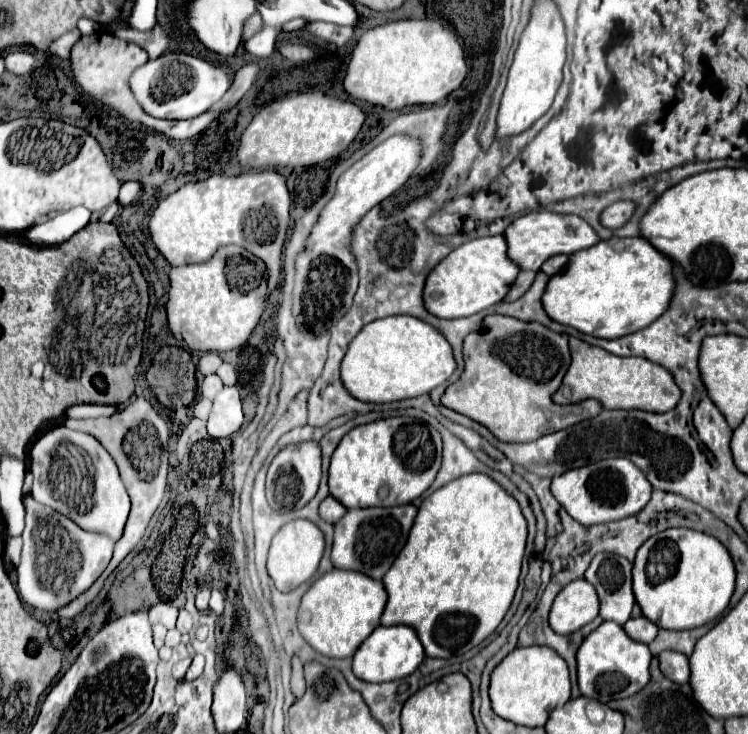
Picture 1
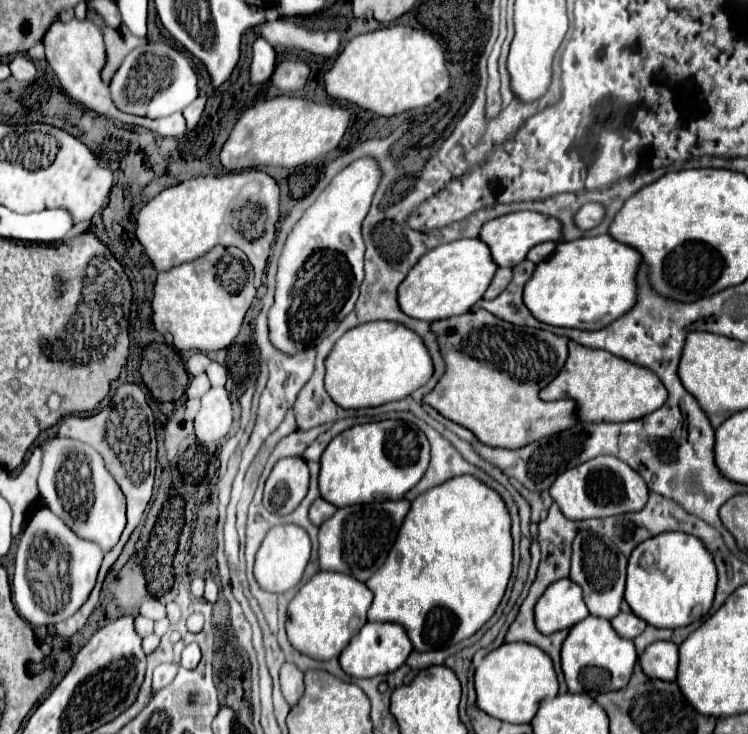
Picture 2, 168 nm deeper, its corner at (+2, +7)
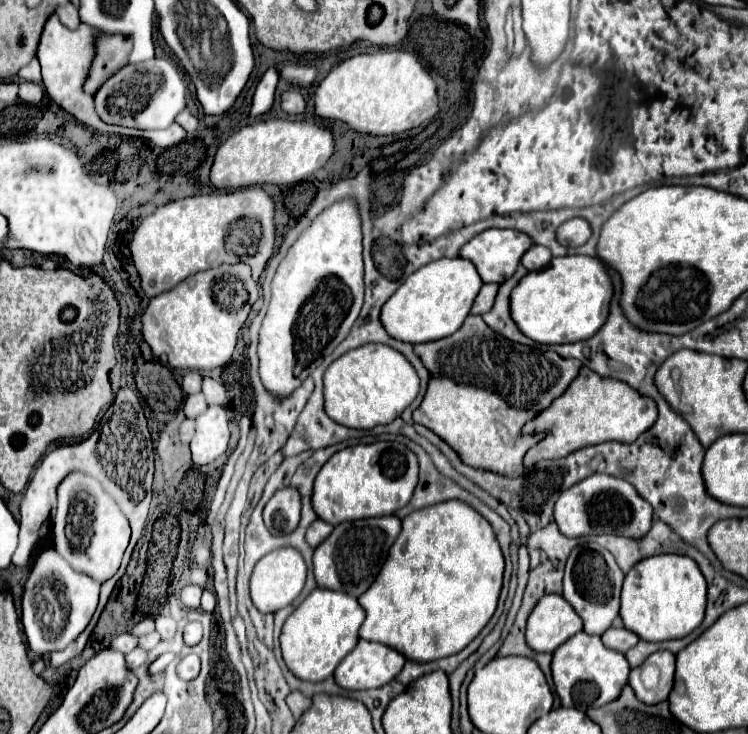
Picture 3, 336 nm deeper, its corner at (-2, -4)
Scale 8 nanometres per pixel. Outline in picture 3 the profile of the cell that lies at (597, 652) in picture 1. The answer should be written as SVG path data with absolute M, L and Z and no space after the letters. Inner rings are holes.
M578 633L562 643L554 651L552 659L552 679L562 707L574 707L586 711L588 707L602 707L620 697L622 687L628 683L630 665L624 653L608 649L600 635Z

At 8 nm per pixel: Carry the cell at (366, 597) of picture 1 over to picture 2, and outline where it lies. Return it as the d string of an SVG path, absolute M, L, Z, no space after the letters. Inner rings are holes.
M316 572L288 604L288 640L298 652L314 660L330 660L338 656L366 624L366 612L370 604L372 592L358 580L352 580L348 574Z

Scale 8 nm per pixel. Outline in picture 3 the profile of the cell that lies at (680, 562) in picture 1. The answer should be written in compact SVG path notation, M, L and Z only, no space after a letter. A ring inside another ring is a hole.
M652 555L636 563L622 587L620 615L624 627L634 631L644 641L668 641L690 635L706 615L708 583L694 559L686 555Z

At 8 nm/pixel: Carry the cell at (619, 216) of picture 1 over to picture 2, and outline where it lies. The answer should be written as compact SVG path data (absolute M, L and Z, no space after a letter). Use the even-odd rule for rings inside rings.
M584 204L576 214L574 214L574 224L580 228L580 230L590 230L594 226L600 224L604 216L604 208L600 204Z

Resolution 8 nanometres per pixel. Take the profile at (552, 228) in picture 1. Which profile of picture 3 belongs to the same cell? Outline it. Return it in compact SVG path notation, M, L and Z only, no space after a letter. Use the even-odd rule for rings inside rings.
M486 229L460 249L460 257L470 259L476 265L484 283L504 283L506 279L510 279L516 273L516 267L520 265L524 251L528 251L532 245L534 245L532 239L528 239L528 235L524 235L522 231L516 231L516 229Z

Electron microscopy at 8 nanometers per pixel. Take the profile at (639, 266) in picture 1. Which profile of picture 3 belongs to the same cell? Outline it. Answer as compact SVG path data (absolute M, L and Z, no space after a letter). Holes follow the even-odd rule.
M564 255L554 257L546 269L528 273L516 285L510 295L510 313L518 329L538 343L576 343L590 339L604 325L612 295L612 277L602 259L588 255Z

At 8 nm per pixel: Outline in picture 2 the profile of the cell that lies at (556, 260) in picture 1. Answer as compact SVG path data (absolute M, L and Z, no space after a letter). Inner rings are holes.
M542 242L542 244L536 244L530 252L528 252L528 260L530 262L534 262L534 264L538 264L540 260L546 260L552 252L554 252L554 248L556 248L556 242Z

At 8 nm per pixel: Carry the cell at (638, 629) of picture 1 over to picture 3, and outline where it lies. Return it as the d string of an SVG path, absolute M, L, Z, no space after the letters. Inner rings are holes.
M608 629L606 633L602 633L602 641L604 643L608 643L608 647L610 649L614 649L614 651L620 651L620 653L626 653L628 649L632 649L638 641L640 641L640 637L638 635L634 635L632 631L628 631L628 629Z

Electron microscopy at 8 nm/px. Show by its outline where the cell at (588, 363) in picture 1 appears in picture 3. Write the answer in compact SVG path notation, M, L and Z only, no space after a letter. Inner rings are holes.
M586 365L580 367L580 373L570 383L568 391L552 401L548 409L536 415L524 425L524 433L548 431L548 435L536 443L524 457L524 465L532 467L542 459L556 459L578 451L582 447L598 445L604 441L622 441L634 443L640 433L652 427L656 421L656 401L640 395L636 389L630 389L624 381L608 379L596 375Z

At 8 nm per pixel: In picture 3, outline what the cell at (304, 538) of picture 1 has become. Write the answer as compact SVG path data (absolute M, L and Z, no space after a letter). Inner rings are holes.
M280 547L276 551L264 555L264 559L260 559L258 565L254 567L254 573L250 579L250 595L252 595L254 605L262 613L276 613L278 609L290 605L304 587L306 571L308 569L306 569L304 557L294 547Z

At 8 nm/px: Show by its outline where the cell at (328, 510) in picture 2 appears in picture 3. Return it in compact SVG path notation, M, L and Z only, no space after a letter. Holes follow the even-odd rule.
M316 519L314 523L312 523L312 527L308 527L308 531L306 531L306 541L312 545L312 547L318 547L318 543L322 543L330 533L332 533L332 525L330 523L326 523L326 521L322 521L322 519Z

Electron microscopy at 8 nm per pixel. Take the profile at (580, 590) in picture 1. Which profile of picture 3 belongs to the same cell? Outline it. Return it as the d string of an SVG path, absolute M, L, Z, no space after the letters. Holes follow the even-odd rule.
M546 595L528 617L526 641L534 651L552 653L572 635L582 631L580 617L562 595Z

